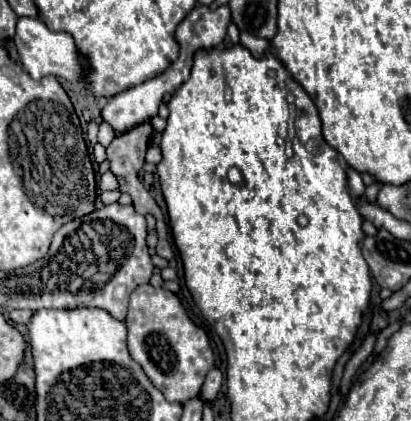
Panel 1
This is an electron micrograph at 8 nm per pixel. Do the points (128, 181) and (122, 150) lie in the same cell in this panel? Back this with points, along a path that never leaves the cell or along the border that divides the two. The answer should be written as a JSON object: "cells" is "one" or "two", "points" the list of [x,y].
{"cells":"one","points":[[129,180]]}

